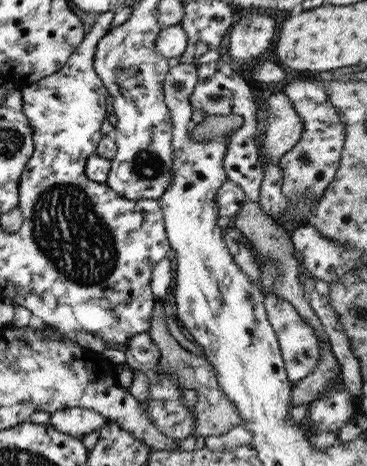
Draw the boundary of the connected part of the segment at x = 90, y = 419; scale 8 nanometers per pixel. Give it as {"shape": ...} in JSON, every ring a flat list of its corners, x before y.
{"shape":[[66,408,53,411,48,423,57,431,82,440,88,432,98,431,107,419,99,412,86,408]]}

